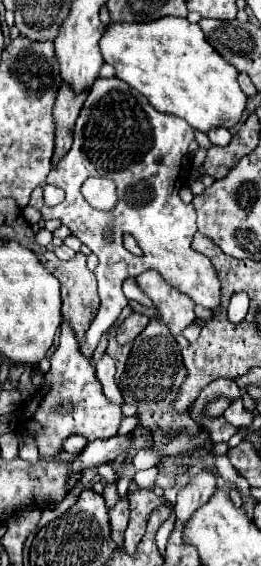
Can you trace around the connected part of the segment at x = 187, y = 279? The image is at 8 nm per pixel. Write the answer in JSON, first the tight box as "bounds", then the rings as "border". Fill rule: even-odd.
{"bounds":[29,78,221,350],"border":[[[97,78],[91,86],[91,92],[87,96],[83,108],[81,108],[81,114],[77,118],[71,150],[57,164],[51,166],[51,172],[45,180],[45,184],[53,184],[57,188],[63,188],[65,200],[51,208],[51,206],[45,206],[45,202],[43,202],[43,186],[37,186],[33,190],[29,206],[35,206],[43,214],[45,220],[51,220],[51,218],[61,220],[71,230],[71,234],[77,236],[85,246],[89,246],[91,252],[99,258],[99,266],[95,268],[95,276],[97,276],[97,284],[99,284],[101,306],[99,306],[99,312],[97,312],[91,328],[87,330],[87,350],[97,348],[103,330],[111,328],[113,322],[119,318],[121,310],[129,304],[125,294],[121,292],[121,284],[129,276],[135,278],[147,270],[157,270],[173,288],[187,294],[195,304],[209,308],[209,310],[215,310],[219,306],[221,282],[219,282],[217,270],[213,268],[211,260],[205,254],[199,254],[191,248],[191,240],[197,232],[195,210],[191,204],[185,204],[179,198],[179,188],[185,186],[189,172],[191,172],[189,144],[193,140],[195,140],[193,128],[185,120],[157,112],[155,108],[151,108],[151,104],[145,100],[143,94],[135,92],[135,88],[131,88],[129,84],[125,84],[119,78]],[[93,174],[103,174],[103,178],[111,178],[117,186],[117,204],[109,212],[101,212],[101,210],[91,208],[85,202],[85,198],[81,196],[81,190],[79,190],[81,184]],[[107,224],[113,226],[113,242],[111,244],[103,242],[103,226],[107,226]],[[125,232],[135,236],[137,244],[143,250],[141,258],[133,256],[131,252],[125,250],[125,246],[123,246]]]}

